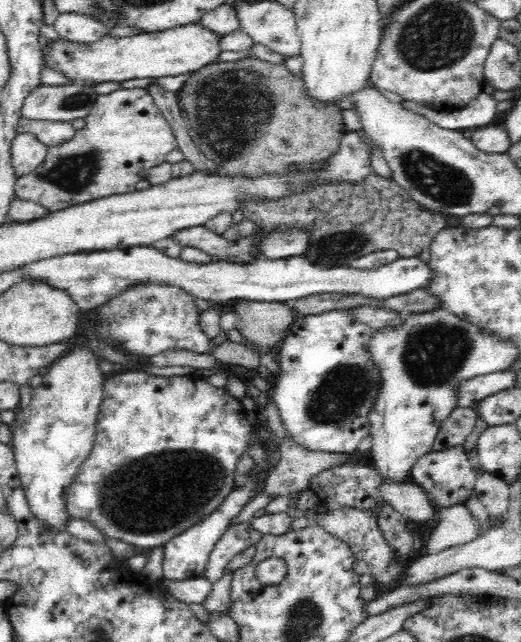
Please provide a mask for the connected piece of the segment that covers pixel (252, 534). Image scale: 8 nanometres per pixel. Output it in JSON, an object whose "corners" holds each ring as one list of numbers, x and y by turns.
{"corners":[[248,522,229,526,214,544,212,552,208,554,208,562,200,577,206,579,210,584,216,583,225,573,227,564,235,554,242,552,250,544,257,544,262,535,250,527]]}

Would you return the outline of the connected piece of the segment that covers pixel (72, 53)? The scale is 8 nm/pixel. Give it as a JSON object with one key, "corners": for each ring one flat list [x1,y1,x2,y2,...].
{"corners":[[190,23,161,30,160,32,136,32,127,37,106,34,96,42,82,44,63,38,48,40,42,49,42,68,52,68,66,78,80,83,89,80,100,82,124,82,134,78,160,78,195,72,207,64,214,63,220,54,220,35,202,27,202,23]]}

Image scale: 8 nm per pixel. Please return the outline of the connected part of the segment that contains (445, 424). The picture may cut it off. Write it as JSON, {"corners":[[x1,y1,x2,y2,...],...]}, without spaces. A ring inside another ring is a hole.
{"corners":[[456,406,453,412,440,424,434,436,433,448,448,450,452,446,463,444,474,428,477,412,472,408]]}

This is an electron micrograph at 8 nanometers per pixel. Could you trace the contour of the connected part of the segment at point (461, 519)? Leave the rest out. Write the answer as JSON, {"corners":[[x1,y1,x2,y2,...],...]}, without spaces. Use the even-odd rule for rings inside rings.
{"corners":[[465,503,440,506,437,513,438,522,430,532,429,538,422,544,423,555,433,555,466,544,484,534]]}

